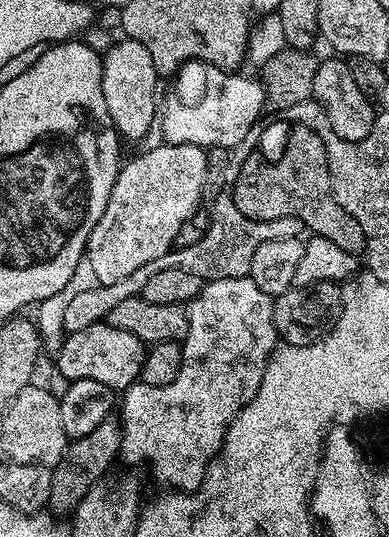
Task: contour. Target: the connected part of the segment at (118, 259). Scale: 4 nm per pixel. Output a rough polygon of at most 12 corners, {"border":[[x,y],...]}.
{"border":[[207,150],[122,163],[87,241],[98,285],[165,256],[209,179]]}

